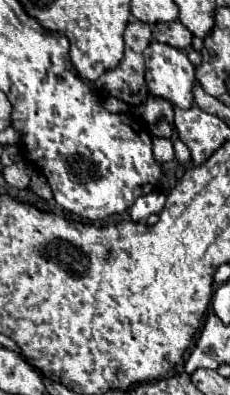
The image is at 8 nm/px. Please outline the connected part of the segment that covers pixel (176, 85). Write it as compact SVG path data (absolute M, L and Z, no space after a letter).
M152 41L146 51L146 85L152 95L172 101L180 109L190 109L194 103L194 65L184 51Z

